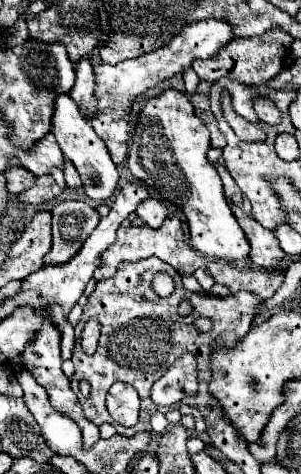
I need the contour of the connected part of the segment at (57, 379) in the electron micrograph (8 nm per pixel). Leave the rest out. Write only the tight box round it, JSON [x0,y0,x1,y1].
[22,323,100,449]

